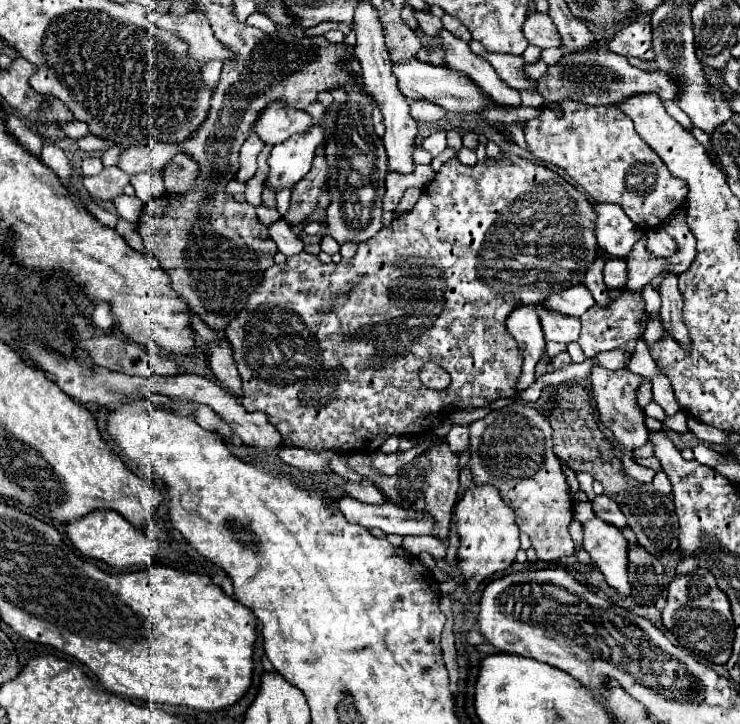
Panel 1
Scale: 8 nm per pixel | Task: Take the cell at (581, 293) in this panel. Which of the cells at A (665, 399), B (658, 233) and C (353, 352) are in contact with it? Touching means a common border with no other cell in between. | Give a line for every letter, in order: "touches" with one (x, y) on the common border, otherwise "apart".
A: apart
B: apart
C: touches (561, 290)

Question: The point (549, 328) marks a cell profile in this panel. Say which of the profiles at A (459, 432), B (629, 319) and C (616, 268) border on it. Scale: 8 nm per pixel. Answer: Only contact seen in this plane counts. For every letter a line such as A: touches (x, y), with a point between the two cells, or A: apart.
A: apart
B: touches (579, 329)
C: apart

